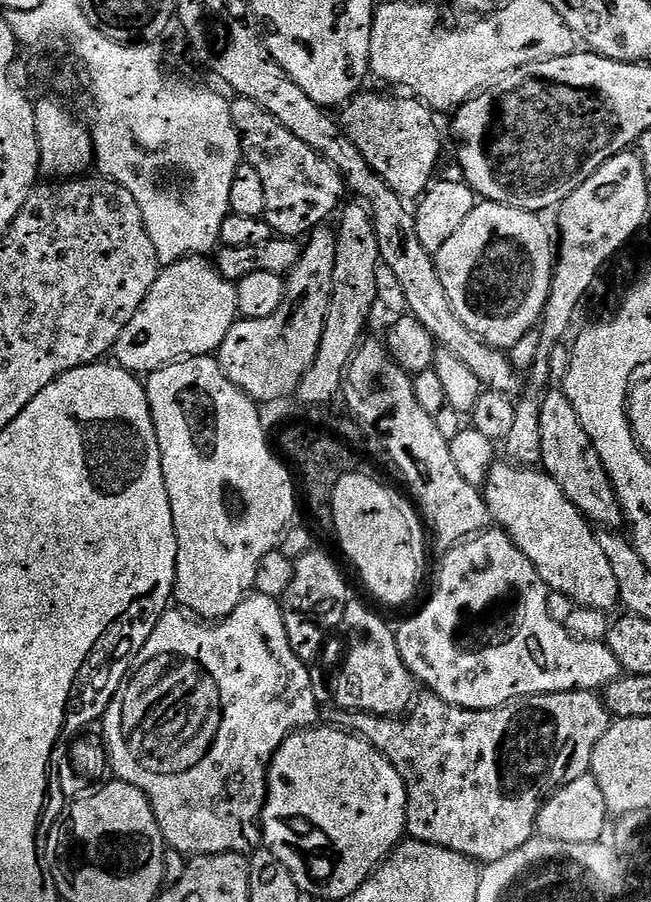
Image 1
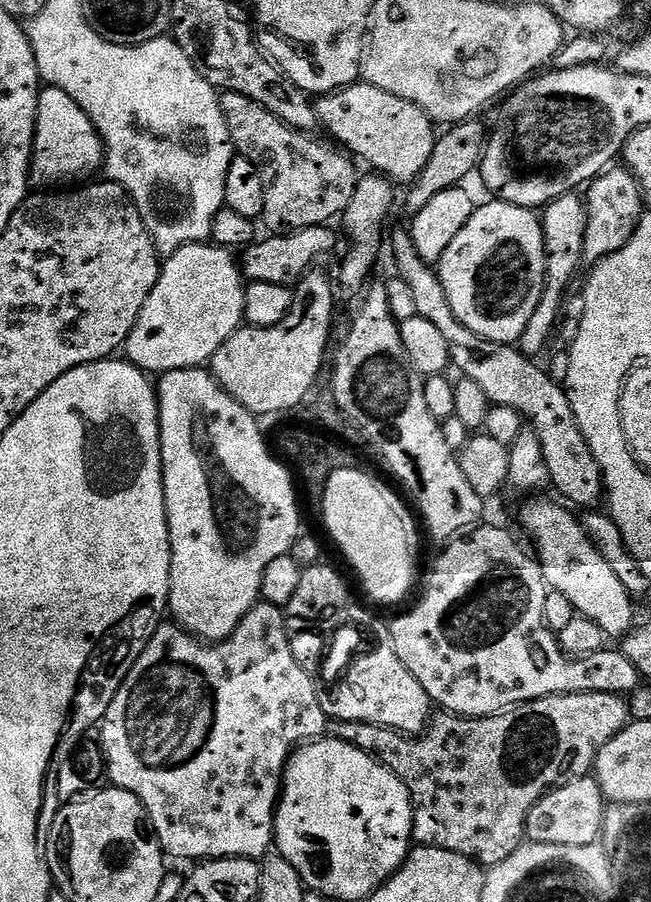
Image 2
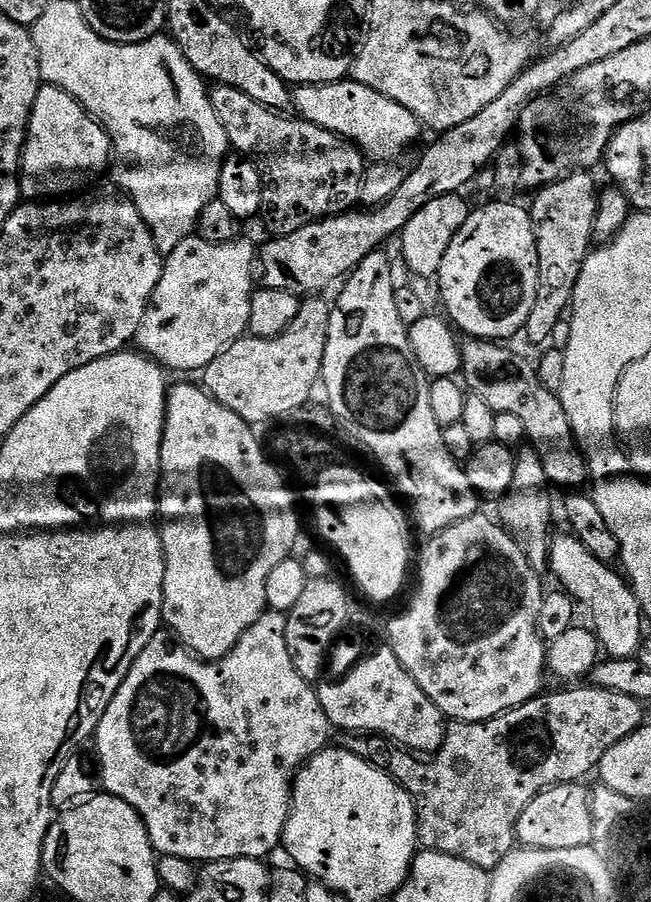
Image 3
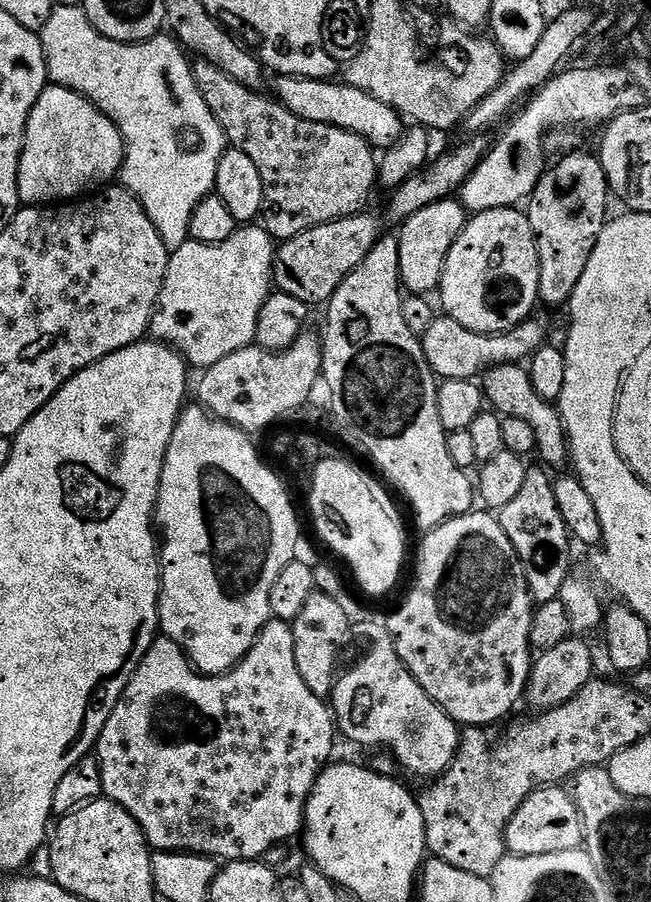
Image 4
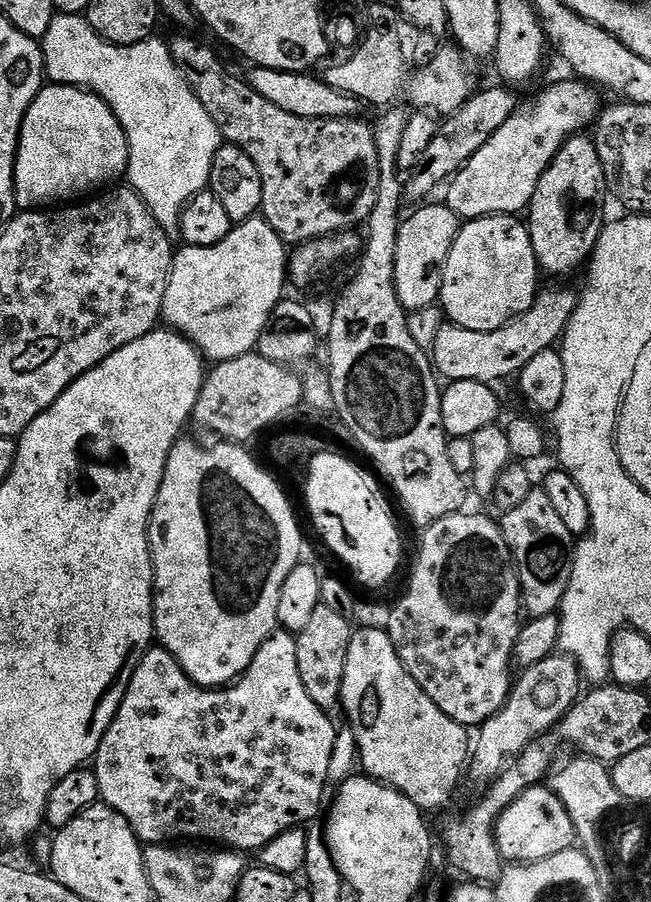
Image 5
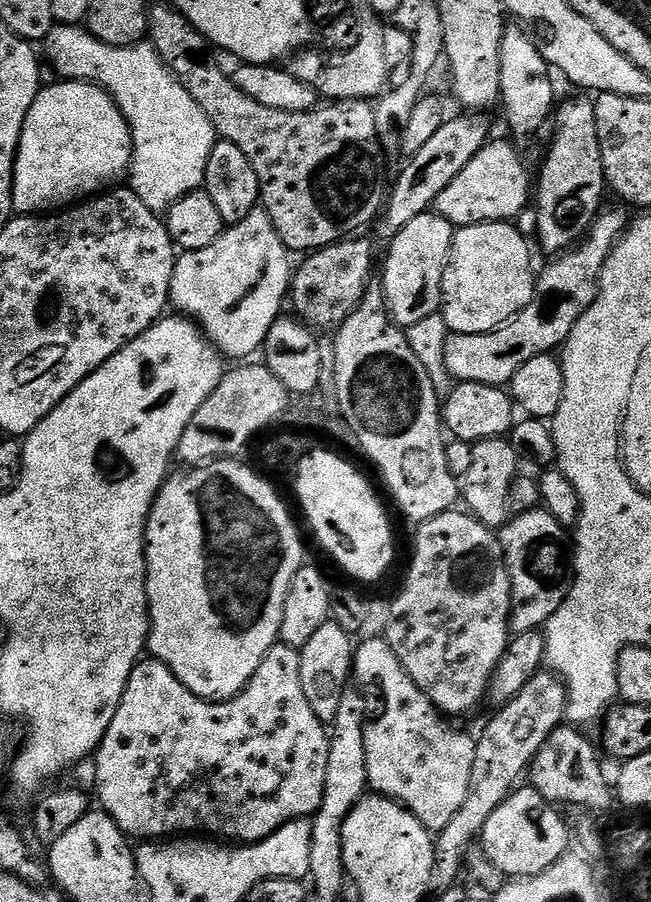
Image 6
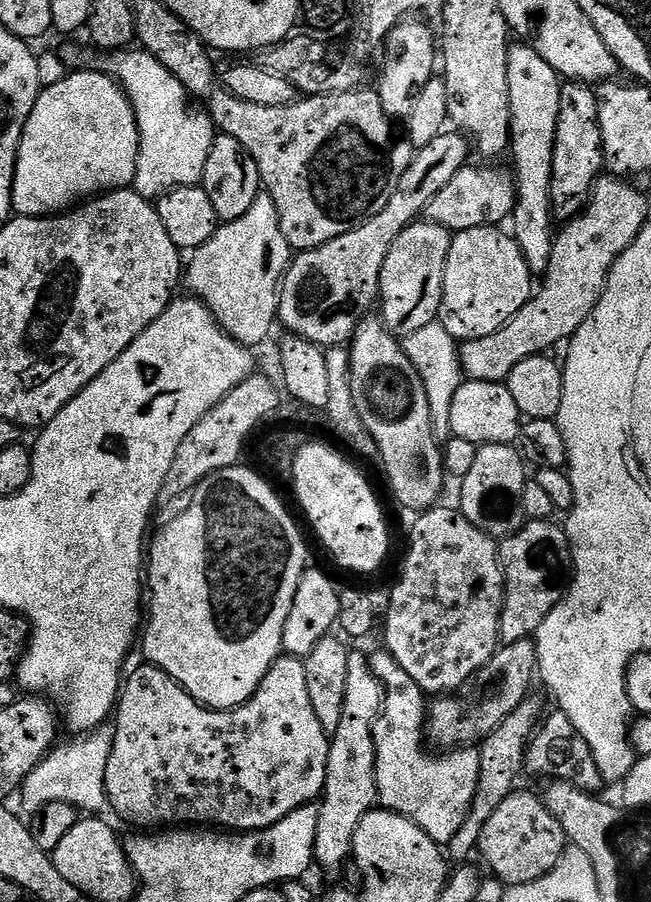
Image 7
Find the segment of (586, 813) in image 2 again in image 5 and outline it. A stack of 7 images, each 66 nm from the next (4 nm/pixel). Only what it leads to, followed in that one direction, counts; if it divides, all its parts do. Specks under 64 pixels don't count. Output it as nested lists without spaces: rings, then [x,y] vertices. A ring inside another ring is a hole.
[[[551,787],[527,788],[496,823],[496,845],[501,861],[517,864],[533,864],[539,860],[551,860],[565,855],[571,844],[577,843],[574,822],[556,797]]]

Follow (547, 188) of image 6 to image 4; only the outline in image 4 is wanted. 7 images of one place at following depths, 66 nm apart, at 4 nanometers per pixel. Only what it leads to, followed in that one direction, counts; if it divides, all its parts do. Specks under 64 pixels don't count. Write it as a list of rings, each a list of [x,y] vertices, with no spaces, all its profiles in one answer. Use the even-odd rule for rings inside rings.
[[[572,152],[565,160],[549,167],[538,182],[532,195],[526,201],[526,211],[530,230],[534,230],[536,249],[538,250],[538,294],[539,303],[548,308],[563,309],[572,299],[578,281],[586,270],[586,262],[590,262],[590,254],[594,254],[594,246],[598,242],[598,234],[602,234],[604,225],[610,219],[608,213],[610,189],[608,179],[600,165],[599,155],[588,152]]]

